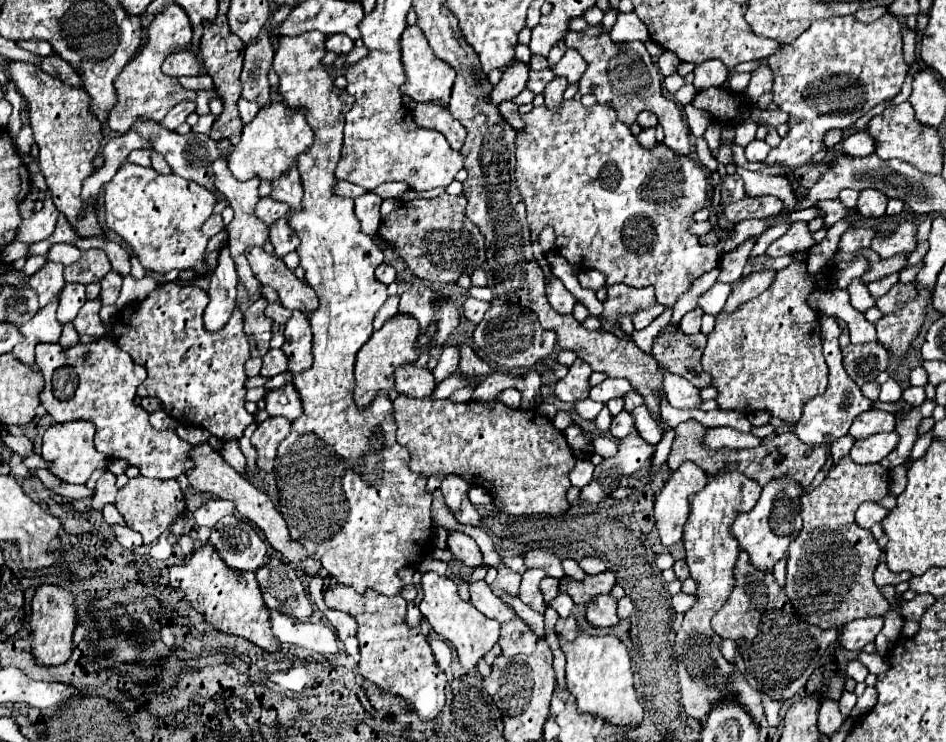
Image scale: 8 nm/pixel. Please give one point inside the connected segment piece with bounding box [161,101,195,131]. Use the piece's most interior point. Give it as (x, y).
(177, 115)

